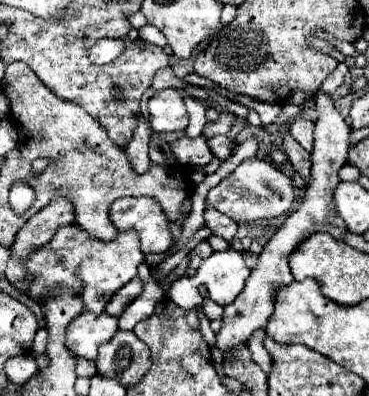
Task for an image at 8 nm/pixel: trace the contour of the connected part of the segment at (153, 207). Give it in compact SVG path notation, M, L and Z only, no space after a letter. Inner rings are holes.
M122 197L122 199L116 199L110 205L110 221L118 231L134 229L140 243L142 243L142 253L144 255L148 255L148 253L166 253L172 245L172 233L168 229L170 221L164 215L162 207L154 199L148 199L148 197Z

